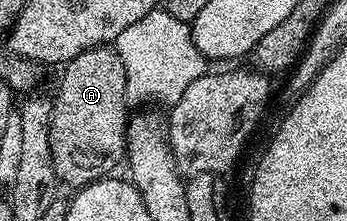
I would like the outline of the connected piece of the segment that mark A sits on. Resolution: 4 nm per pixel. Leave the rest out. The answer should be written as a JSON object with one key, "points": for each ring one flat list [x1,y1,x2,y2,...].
{"points":[[101,47,99,49,87,49,82,51,82,55,78,55,73,61,67,62,63,66,64,74,60,77,60,86,56,89,56,97,52,101,52,118,48,124,50,131,50,147,52,148,52,158,54,159,54,167,56,168,56,176,61,182,64,181,71,187,83,187,89,185,92,181,101,180,113,172,112,169,116,164,123,162,126,157,128,148,128,119,130,116,130,102,126,95,126,67,122,67,122,59,116,54,115,48]]}

